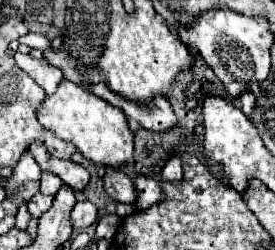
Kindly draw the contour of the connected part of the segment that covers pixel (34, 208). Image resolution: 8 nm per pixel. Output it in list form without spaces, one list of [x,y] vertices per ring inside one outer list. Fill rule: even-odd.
[[[37,193],[29,201],[29,213],[35,215],[35,217],[41,217],[51,207],[51,203],[53,203],[53,195],[41,195],[41,193]]]

